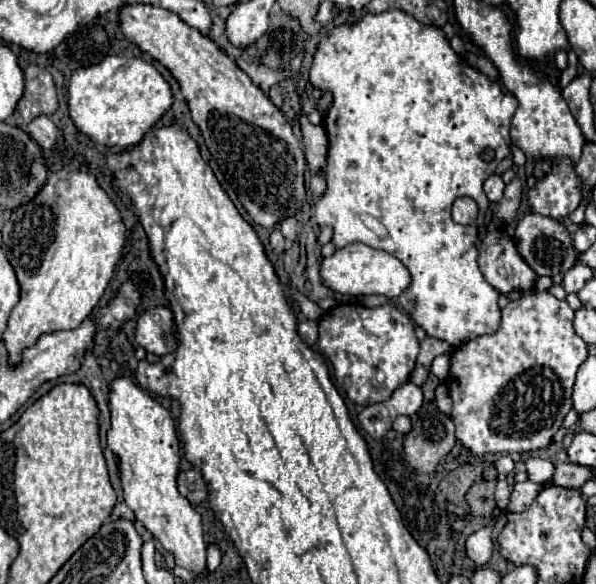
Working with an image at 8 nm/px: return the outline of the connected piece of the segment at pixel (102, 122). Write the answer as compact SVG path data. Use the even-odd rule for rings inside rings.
M110 55L98 65L76 69L68 85L70 117L76 127L90 139L110 147L130 147L140 143L172 103L170 83L152 63L140 57Z

